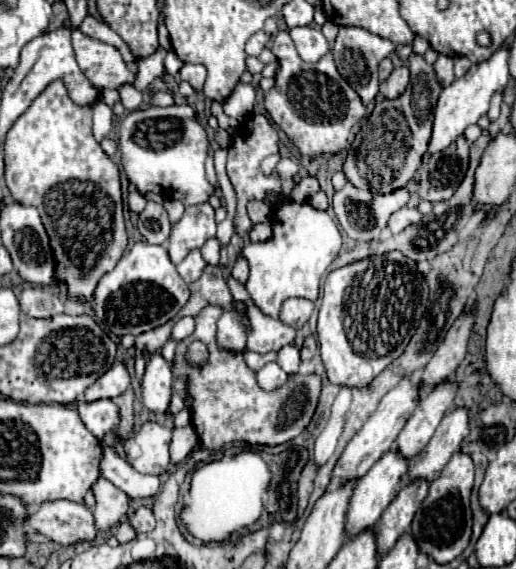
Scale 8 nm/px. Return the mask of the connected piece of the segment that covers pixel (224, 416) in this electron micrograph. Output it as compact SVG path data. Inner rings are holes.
M219 306L203 308L203 312L195 316L195 332L177 344L173 360L173 378L187 376L191 424L195 424L195 432L199 436L195 450L213 452L231 442L277 446L297 438L313 418L321 392L321 378L317 374L291 374L283 388L275 388L271 392L259 388L255 370L251 370L245 362L247 348L243 352L231 352L229 348L221 348L217 344L217 320L221 312L223 308ZM193 340L201 340L209 346L209 362L201 370L187 366L183 360L183 354Z

